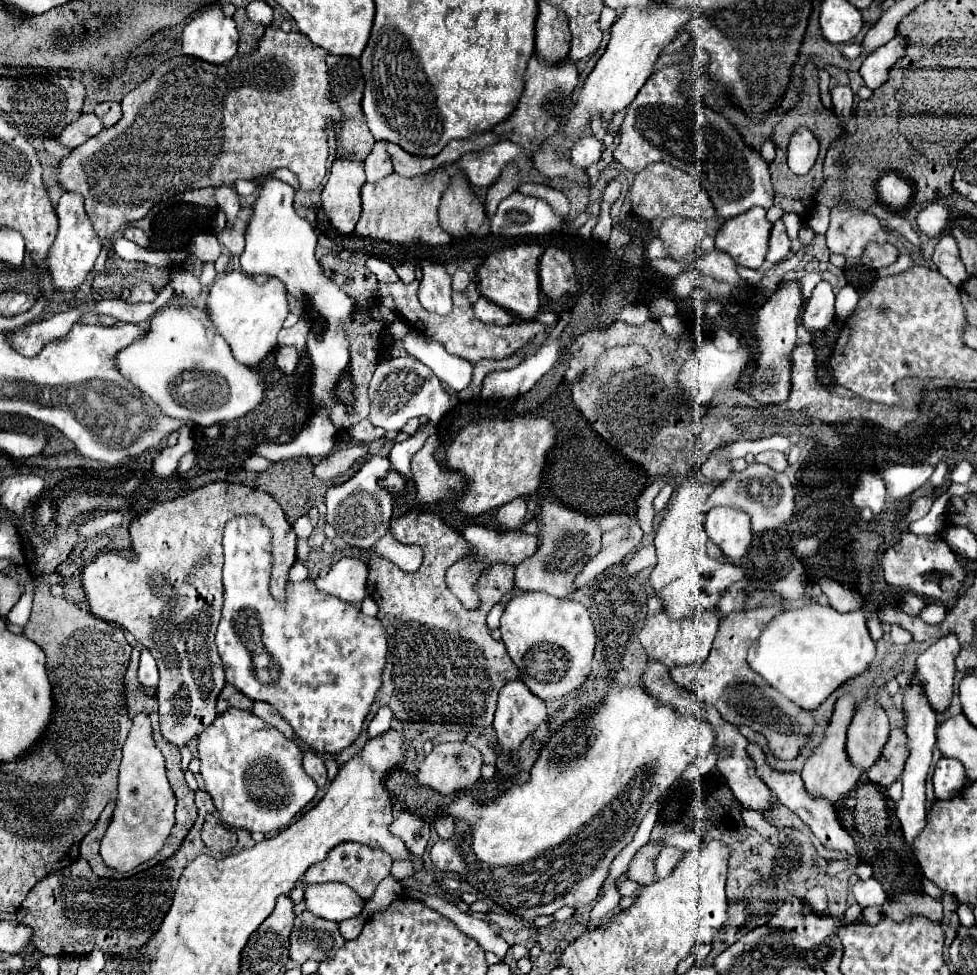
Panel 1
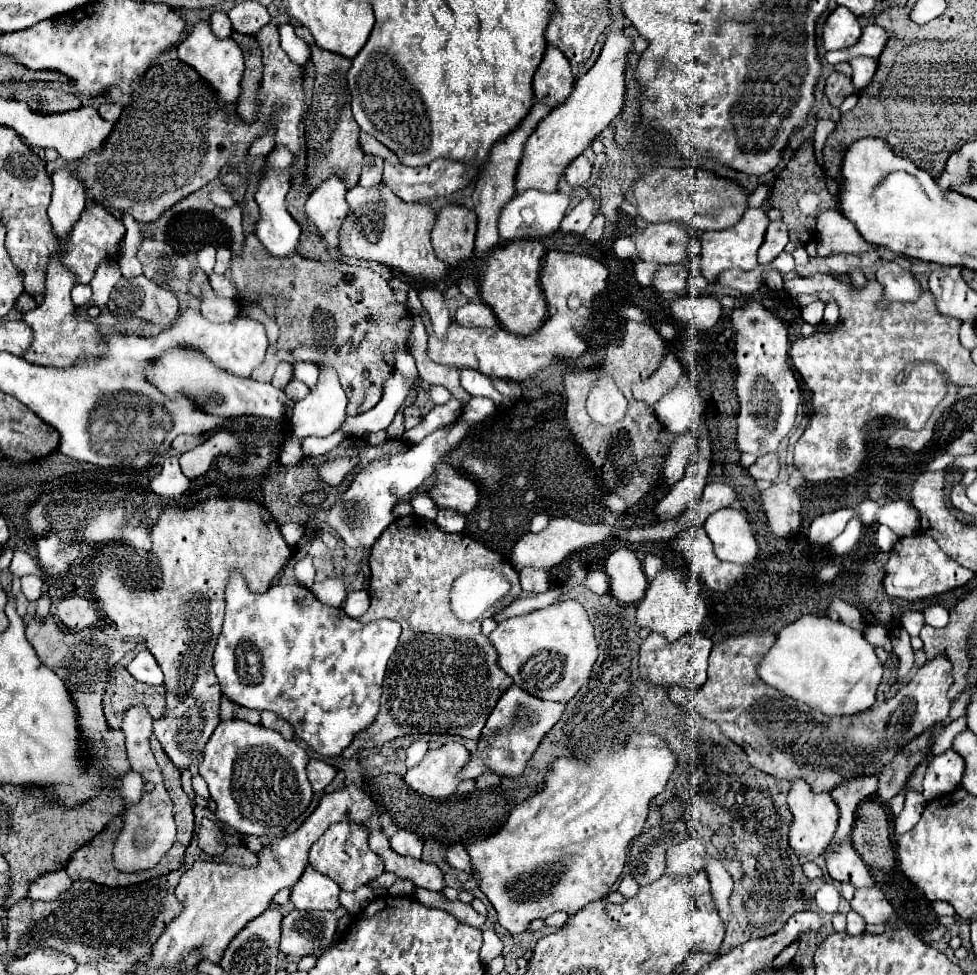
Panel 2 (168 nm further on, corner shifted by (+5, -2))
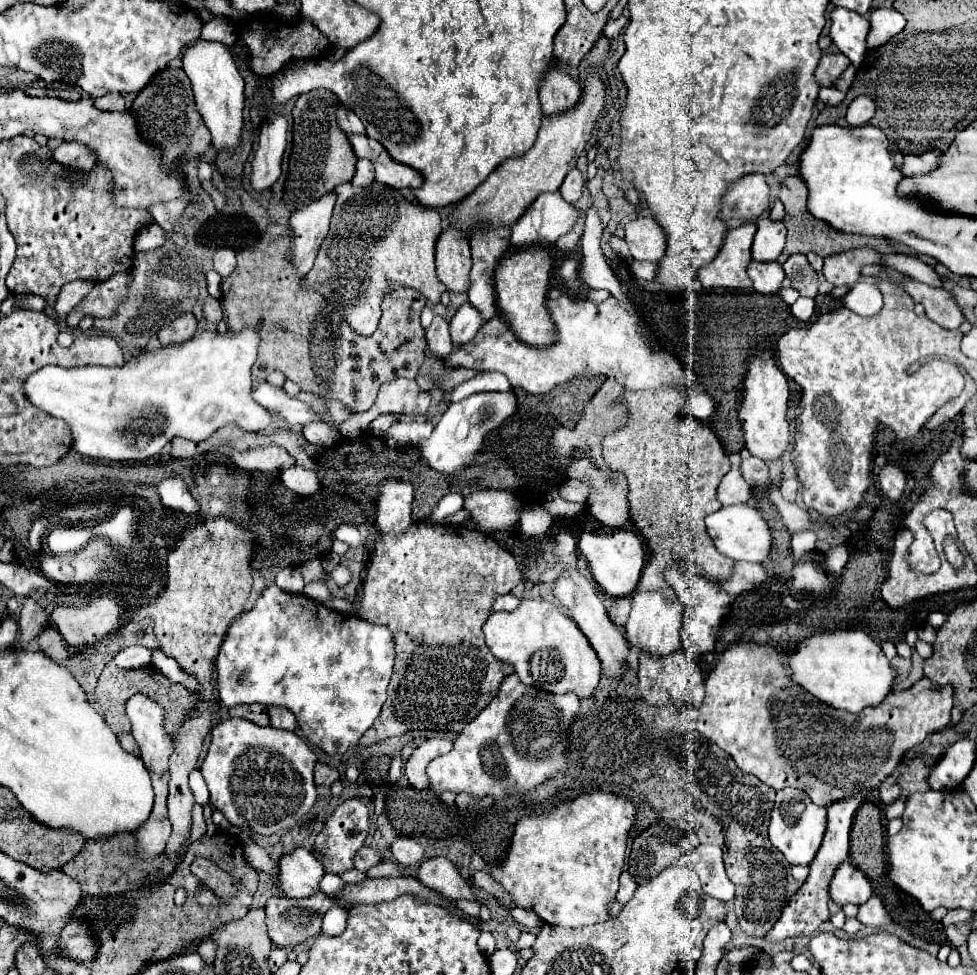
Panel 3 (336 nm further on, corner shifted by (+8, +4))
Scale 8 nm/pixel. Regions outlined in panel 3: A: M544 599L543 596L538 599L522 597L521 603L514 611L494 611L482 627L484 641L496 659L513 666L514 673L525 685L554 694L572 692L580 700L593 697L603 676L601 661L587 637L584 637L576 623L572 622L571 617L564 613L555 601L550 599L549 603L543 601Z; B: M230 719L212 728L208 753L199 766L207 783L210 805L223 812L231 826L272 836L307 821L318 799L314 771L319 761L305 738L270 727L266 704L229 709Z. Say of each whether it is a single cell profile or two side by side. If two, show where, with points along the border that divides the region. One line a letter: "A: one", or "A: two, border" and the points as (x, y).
A: one
B: two, border (230, 717), (246, 718), (259, 725), (269, 726)

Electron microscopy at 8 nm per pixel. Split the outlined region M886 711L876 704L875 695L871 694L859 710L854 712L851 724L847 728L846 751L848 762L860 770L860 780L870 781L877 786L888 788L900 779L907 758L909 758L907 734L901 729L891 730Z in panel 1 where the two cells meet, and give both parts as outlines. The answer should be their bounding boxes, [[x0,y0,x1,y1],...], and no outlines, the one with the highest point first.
[[846,694,889,780],[866,729,909,788]]

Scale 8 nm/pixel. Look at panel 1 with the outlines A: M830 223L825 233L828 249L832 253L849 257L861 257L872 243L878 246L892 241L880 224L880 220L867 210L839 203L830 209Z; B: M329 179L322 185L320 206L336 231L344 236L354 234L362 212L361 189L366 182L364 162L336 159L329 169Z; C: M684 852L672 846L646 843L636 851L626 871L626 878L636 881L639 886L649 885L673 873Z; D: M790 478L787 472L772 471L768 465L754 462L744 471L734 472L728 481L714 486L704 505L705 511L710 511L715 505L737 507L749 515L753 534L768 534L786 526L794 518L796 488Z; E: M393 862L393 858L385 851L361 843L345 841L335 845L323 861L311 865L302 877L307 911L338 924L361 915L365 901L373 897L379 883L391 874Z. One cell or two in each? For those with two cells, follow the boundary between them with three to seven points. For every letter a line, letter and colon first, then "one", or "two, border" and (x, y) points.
A: one
B: one
C: two, border (664, 846), (655, 859), (655, 870), (658, 877)
D: one
E: two, border (304, 884), (323, 881), (344, 882), (364, 901)

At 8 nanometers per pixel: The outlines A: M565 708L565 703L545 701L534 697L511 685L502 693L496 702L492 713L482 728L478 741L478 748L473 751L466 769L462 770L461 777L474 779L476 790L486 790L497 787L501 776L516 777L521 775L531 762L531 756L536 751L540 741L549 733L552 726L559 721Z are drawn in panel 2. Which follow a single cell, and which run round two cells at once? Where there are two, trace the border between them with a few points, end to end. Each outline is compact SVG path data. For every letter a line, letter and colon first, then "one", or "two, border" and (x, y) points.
A: two, border (500, 776), (493, 770), (486, 768), (474, 779)

